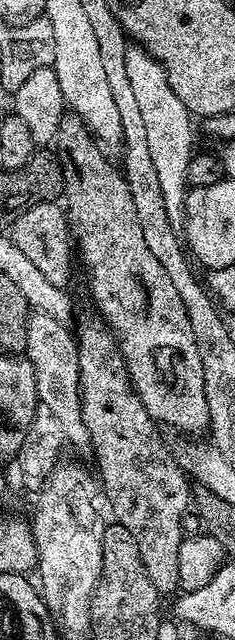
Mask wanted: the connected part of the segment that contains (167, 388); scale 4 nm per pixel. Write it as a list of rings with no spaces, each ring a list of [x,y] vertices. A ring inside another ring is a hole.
[[[64,113],[54,145],[63,169],[63,198],[69,229],[77,243],[77,258],[83,261],[87,269],[91,298],[100,310],[96,311],[114,331],[119,342],[119,350],[123,353],[127,374],[135,391],[156,424],[172,426],[183,434],[199,434],[202,430],[204,433],[211,421],[209,400],[205,400],[205,368],[201,364],[201,348],[197,348],[193,324],[189,324],[189,312],[185,312],[185,304],[177,293],[177,287],[173,285],[173,280],[169,280],[165,268],[161,268],[157,256],[149,252],[149,244],[145,244],[145,232],[141,232],[133,192],[129,192],[123,170],[107,159],[110,158],[108,151],[100,146],[89,127],[76,114]]]

